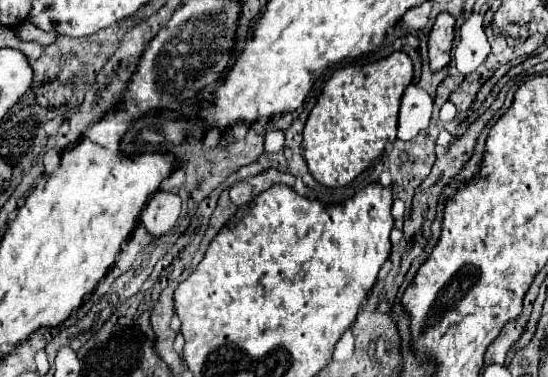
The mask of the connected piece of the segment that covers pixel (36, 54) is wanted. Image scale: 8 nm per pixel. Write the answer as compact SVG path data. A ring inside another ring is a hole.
M20 42L18 50L22 50L28 56L30 62L34 62L36 58L40 58L40 54L42 54L42 46L38 42Z

